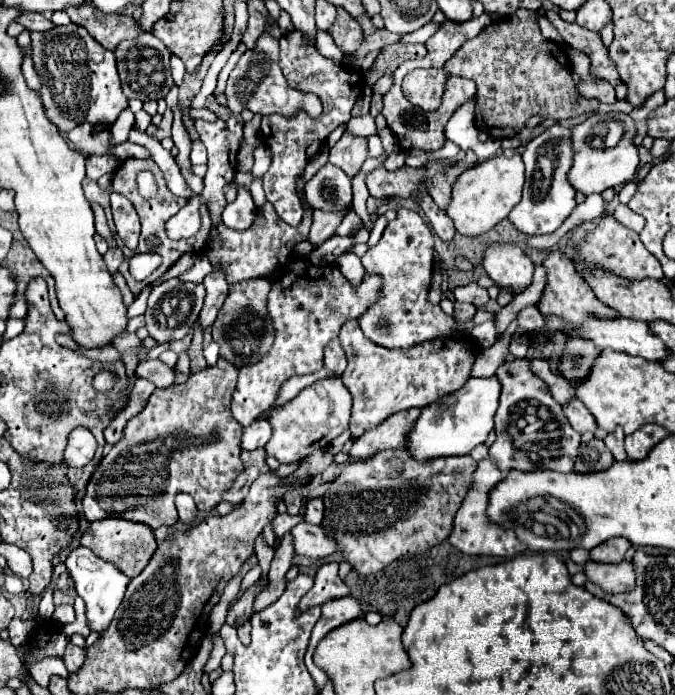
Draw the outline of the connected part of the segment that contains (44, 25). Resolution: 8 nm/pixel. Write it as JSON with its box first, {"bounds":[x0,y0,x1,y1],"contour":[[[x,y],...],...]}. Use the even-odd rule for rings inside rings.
{"bounds":[16,13,54,31],"contour":[[[22,13],[16,21],[24,25],[28,31],[48,31],[54,27],[54,23],[46,19],[42,13]]]}

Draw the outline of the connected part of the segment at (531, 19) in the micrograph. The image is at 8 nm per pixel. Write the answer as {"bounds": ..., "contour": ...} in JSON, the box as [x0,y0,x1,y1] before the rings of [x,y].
{"bounds":[444,8,598,135],"contour":[[[520,8],[510,15],[492,21],[478,37],[466,41],[452,59],[444,65],[444,75],[456,75],[472,79],[478,87],[478,105],[476,105],[476,127],[482,131],[488,129],[506,129],[510,135],[516,135],[532,115],[550,117],[554,121],[564,121],[584,113],[592,113],[598,107],[598,101],[584,99],[578,95],[578,89],[572,79],[572,65],[568,55],[560,45],[542,37],[537,18],[533,11]]]}

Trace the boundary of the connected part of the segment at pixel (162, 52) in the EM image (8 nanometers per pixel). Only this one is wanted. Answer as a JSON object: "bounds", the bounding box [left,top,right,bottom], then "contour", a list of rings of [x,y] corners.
{"bounds":[114,33,176,103],"contour":[[[142,33],[134,39],[122,41],[114,49],[114,55],[116,55],[116,65],[118,65],[118,75],[122,81],[122,91],[130,99],[138,99],[142,103],[144,101],[160,101],[176,85],[170,75],[170,55],[172,53],[152,33]]]}

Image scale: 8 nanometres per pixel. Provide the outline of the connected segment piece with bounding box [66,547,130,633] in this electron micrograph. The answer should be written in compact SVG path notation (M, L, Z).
M78 547L78 549L70 551L70 555L66 557L66 567L68 567L70 577L74 579L76 593L78 593L80 597L84 597L84 601L86 601L86 617L88 617L90 629L102 633L102 631L110 625L110 621L112 621L116 609L120 607L130 579L128 579L116 565L110 565L110 563L98 559L98 557L96 557L90 549L86 549L86 547Z

